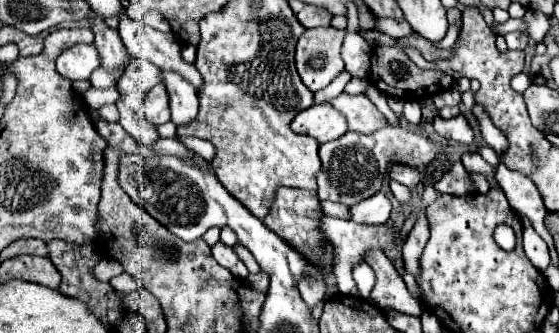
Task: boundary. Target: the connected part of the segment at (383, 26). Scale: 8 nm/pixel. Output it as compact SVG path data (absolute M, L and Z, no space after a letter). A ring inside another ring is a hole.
M377 19L375 29L381 33L387 33L391 37L405 37L405 35L413 33L409 23L403 19Z

